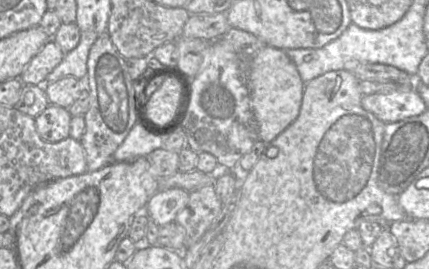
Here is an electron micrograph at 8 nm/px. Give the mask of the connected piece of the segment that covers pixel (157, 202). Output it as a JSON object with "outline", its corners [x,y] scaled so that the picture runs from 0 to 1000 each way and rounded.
{"outline":[[[420,699],[366,710],[340,758],[338,796],[368,840],[380,840],[408,822],[438,743],[441,714]]]}

